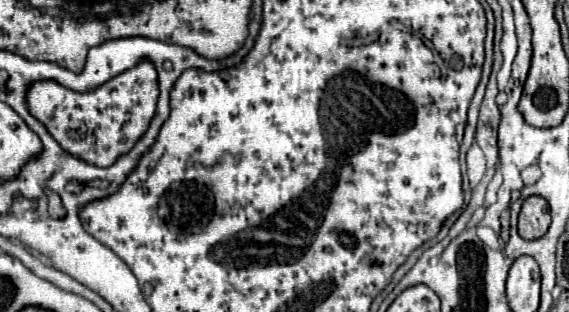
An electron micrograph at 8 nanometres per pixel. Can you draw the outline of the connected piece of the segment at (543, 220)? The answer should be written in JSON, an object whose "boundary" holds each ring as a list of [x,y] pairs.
{"boundary":[[[528,196],[518,216],[518,234],[524,240],[542,238],[550,228],[548,202],[542,196]]]}

